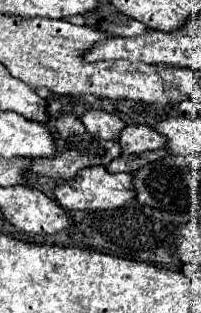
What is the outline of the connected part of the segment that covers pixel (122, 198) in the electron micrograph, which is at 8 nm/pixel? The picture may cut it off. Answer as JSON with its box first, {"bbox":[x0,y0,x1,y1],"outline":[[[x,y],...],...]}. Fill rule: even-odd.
{"bbox":[56,167,134,211],"outline":[[[88,167],[78,173],[76,179],[66,181],[64,185],[56,187],[56,201],[70,209],[70,211],[102,211],[102,209],[114,209],[114,207],[124,207],[126,203],[134,201],[134,185],[132,185],[132,173],[110,173],[106,167]]]}

